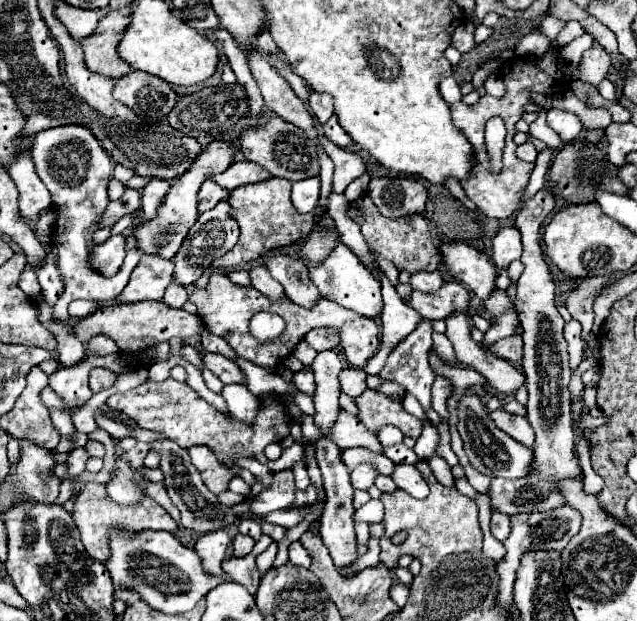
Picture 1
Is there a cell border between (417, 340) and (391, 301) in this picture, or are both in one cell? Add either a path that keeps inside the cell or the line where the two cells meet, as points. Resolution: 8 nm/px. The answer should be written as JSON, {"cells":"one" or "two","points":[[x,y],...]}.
{"cells":"two","points":[[379,374],[385,367],[389,354],[397,347],[401,340],[404,340],[415,330],[422,317]]}

